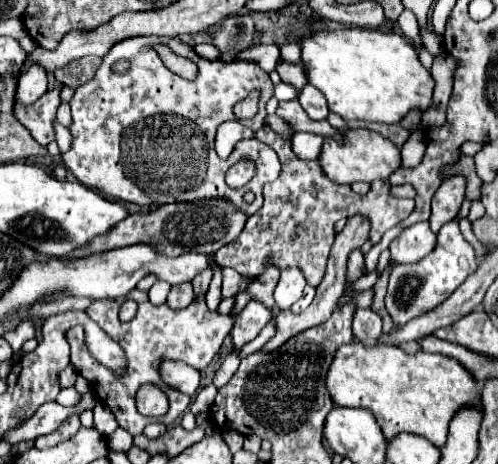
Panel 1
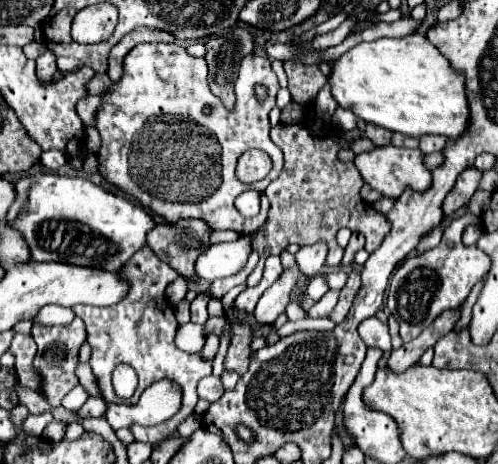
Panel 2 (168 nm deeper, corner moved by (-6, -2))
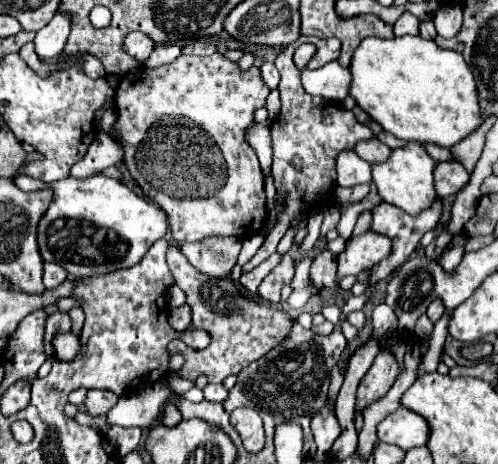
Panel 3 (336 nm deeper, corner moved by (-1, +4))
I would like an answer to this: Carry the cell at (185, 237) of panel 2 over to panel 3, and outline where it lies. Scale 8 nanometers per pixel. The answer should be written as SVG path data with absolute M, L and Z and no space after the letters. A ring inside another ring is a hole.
M168 246L166 258L176 286L180 286L186 292L188 304L192 306L192 322L188 328L206 330L210 334L210 346L206 346L204 350L194 350L186 346L182 340L172 340L172 344L168 346L172 354L182 352L186 356L182 376L186 376L188 380L196 380L200 374L206 374L208 382L220 384L226 376L236 374L246 364L262 358L270 348L274 348L274 344L280 344L288 336L290 324L294 324L294 320L280 308L272 304L256 304L246 300L236 290L230 278L222 278L222 284L208 284L212 278L190 266L188 260L182 258L178 246Z

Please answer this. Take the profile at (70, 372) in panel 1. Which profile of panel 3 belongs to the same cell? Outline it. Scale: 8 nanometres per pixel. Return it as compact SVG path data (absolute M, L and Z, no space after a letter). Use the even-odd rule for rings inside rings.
M72 308L70 312L70 318L72 318L72 334L76 334L76 336L80 336L80 330L82 330L82 326L84 326L84 312L80 310L80 308Z

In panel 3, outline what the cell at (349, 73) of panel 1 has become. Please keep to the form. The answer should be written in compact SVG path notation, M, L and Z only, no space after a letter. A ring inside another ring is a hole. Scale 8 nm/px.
M368 36L354 50L348 70L352 74L350 96L356 100L356 104L386 132L406 142L434 142L450 148L476 130L482 122L476 84L468 64L462 60L462 54L438 48L434 40L424 40L420 36L402 36L390 40Z

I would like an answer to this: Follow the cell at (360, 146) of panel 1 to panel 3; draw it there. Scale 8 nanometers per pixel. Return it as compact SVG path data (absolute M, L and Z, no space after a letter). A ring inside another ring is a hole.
M412 142L412 144L406 144L404 148L392 150L386 162L372 164L372 182L376 184L378 194L384 202L394 204L408 214L418 214L424 208L428 208L436 198L434 176L432 176L434 168L436 168L436 162L426 154L422 144Z

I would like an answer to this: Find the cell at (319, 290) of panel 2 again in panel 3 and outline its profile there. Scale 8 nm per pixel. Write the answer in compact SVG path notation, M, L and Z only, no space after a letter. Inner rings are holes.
M324 250L314 256L312 266L310 266L310 280L318 290L324 288L334 288L336 282L336 254L330 250Z

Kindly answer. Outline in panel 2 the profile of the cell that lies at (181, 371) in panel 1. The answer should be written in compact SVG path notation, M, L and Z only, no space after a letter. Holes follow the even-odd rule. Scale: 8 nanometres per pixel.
M207 376L197 386L199 398L203 398L207 402L217 402L223 396L223 392L225 392L223 390L223 384L221 384L221 380L217 376Z

